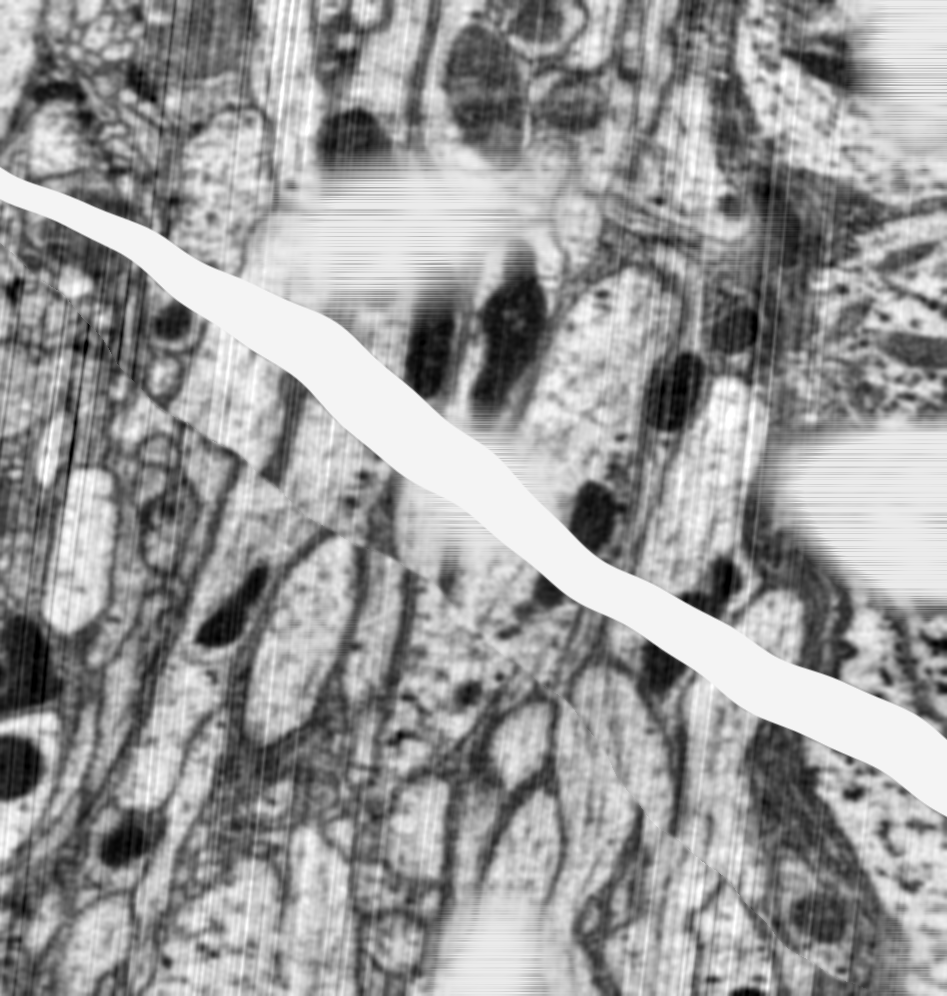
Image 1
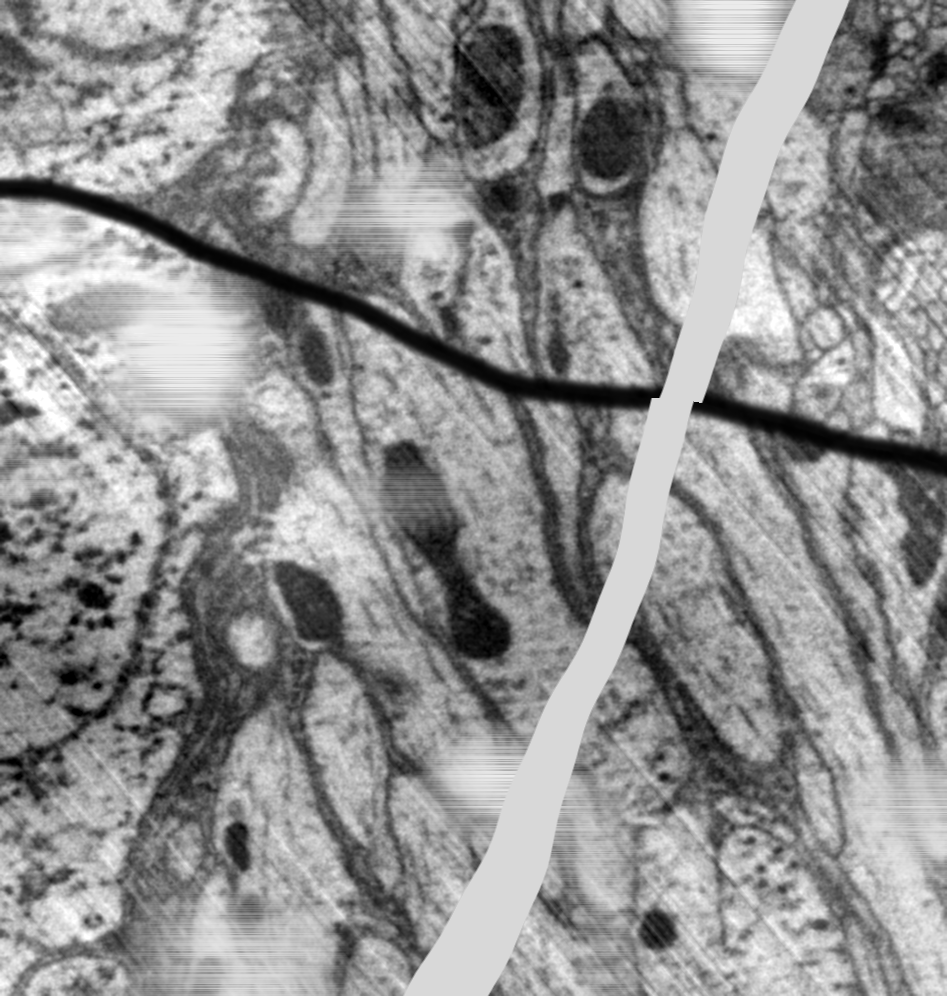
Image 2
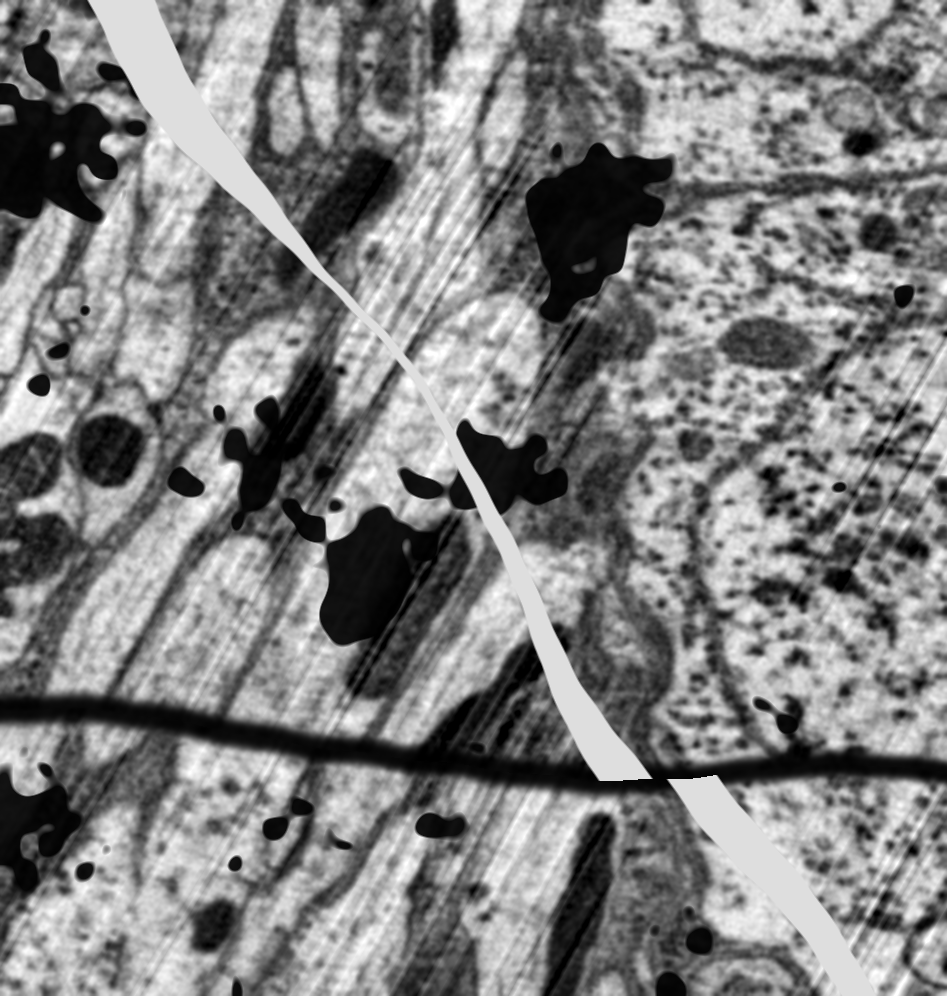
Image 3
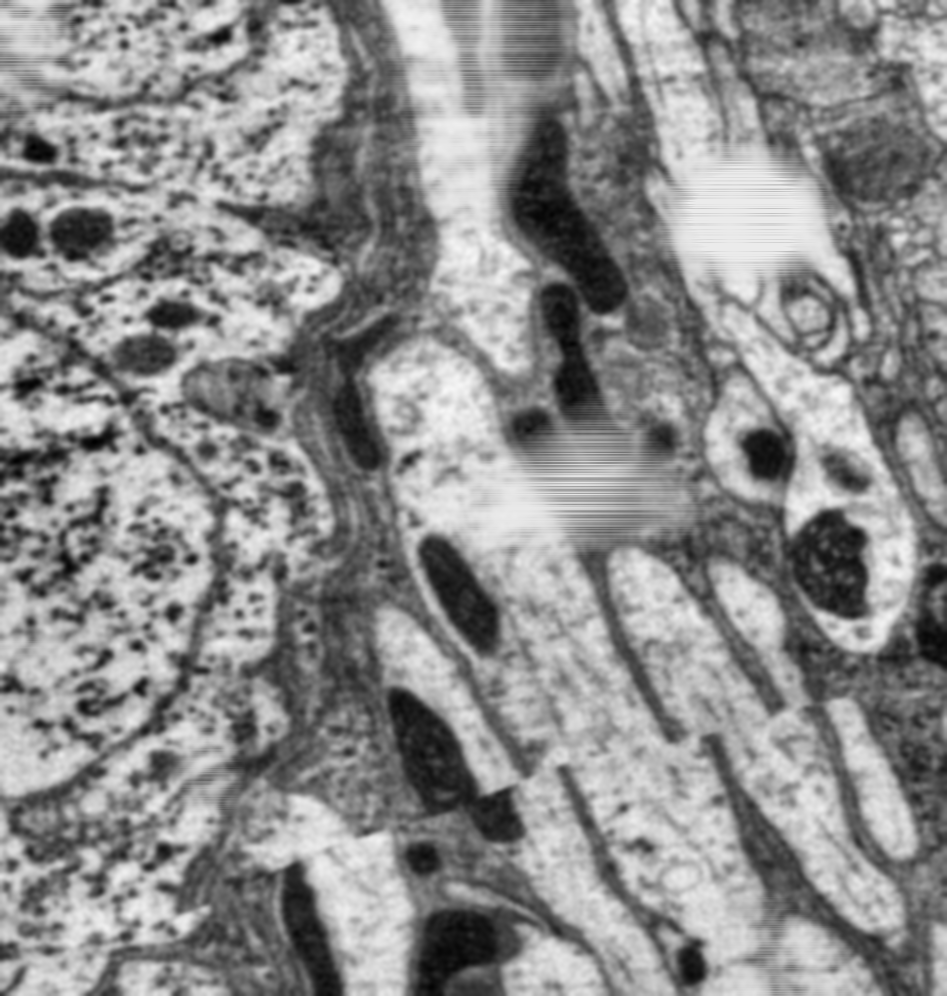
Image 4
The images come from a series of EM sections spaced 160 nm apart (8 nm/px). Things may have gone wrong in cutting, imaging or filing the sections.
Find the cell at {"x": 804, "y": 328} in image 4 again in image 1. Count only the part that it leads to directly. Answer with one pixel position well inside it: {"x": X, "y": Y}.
{"x": 163, "y": 372}

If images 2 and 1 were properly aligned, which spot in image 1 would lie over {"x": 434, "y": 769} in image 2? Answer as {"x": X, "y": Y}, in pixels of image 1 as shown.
{"x": 512, "y": 820}

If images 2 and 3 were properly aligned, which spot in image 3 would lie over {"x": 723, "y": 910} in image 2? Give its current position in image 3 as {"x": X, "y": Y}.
{"x": 143, "y": 883}

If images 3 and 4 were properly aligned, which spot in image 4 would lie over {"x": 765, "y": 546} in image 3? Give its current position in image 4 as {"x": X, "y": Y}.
{"x": 136, "y": 553}

